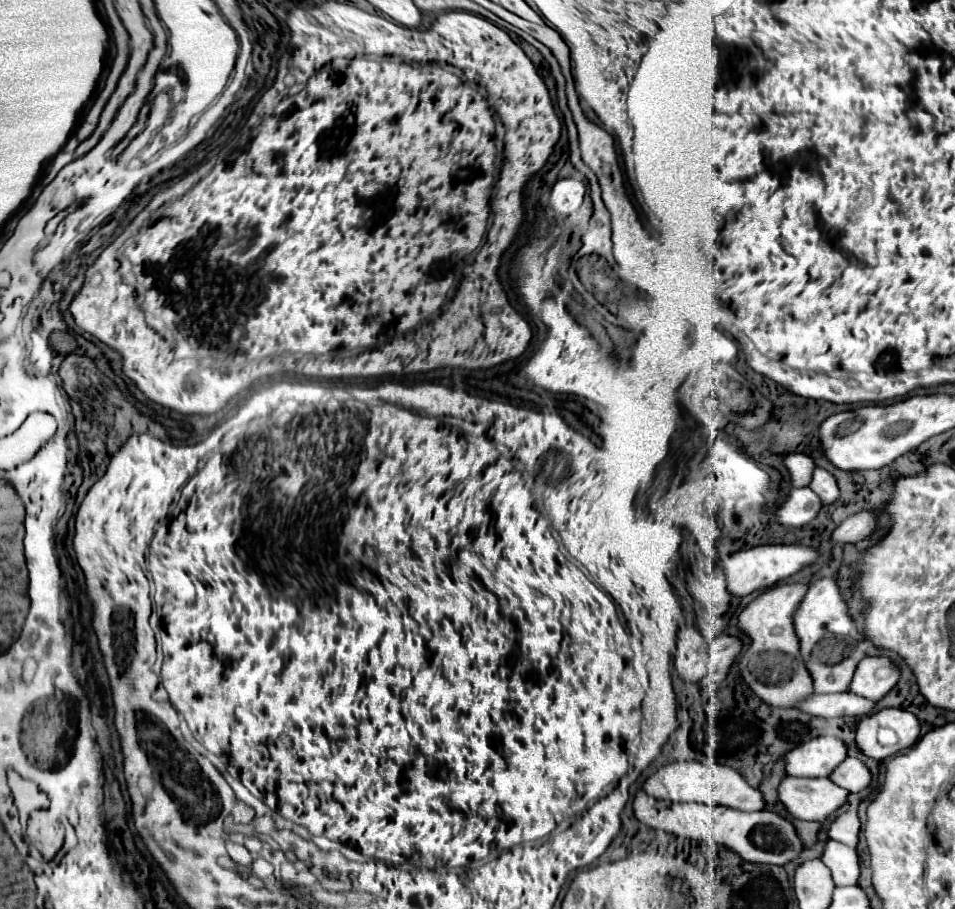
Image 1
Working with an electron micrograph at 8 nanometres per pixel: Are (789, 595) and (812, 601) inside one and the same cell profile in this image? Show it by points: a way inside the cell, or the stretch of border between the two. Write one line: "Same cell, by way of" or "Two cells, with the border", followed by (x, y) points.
Two cells, with the border (806, 585), (805, 595), (802, 597), (802, 602), (793, 616), (793, 624), (799, 639), (800, 659), (804, 667), (809, 671), (813, 681)

